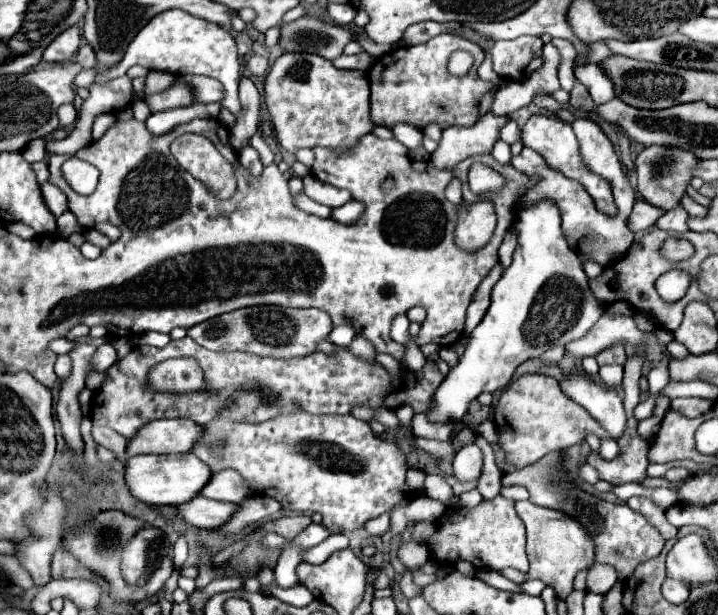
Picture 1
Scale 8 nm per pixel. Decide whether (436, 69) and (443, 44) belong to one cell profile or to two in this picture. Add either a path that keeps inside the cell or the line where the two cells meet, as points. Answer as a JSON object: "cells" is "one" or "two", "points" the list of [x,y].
{"cells":"one","points":[[440,57]]}

